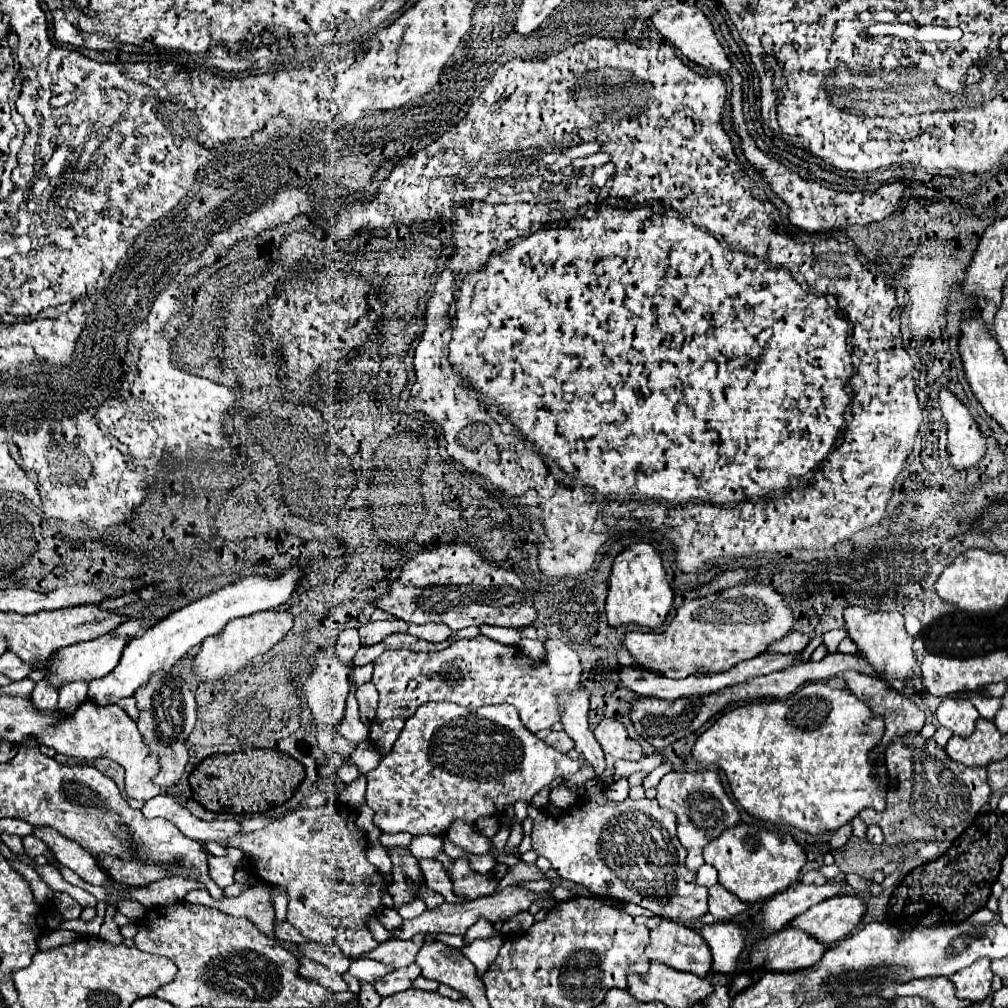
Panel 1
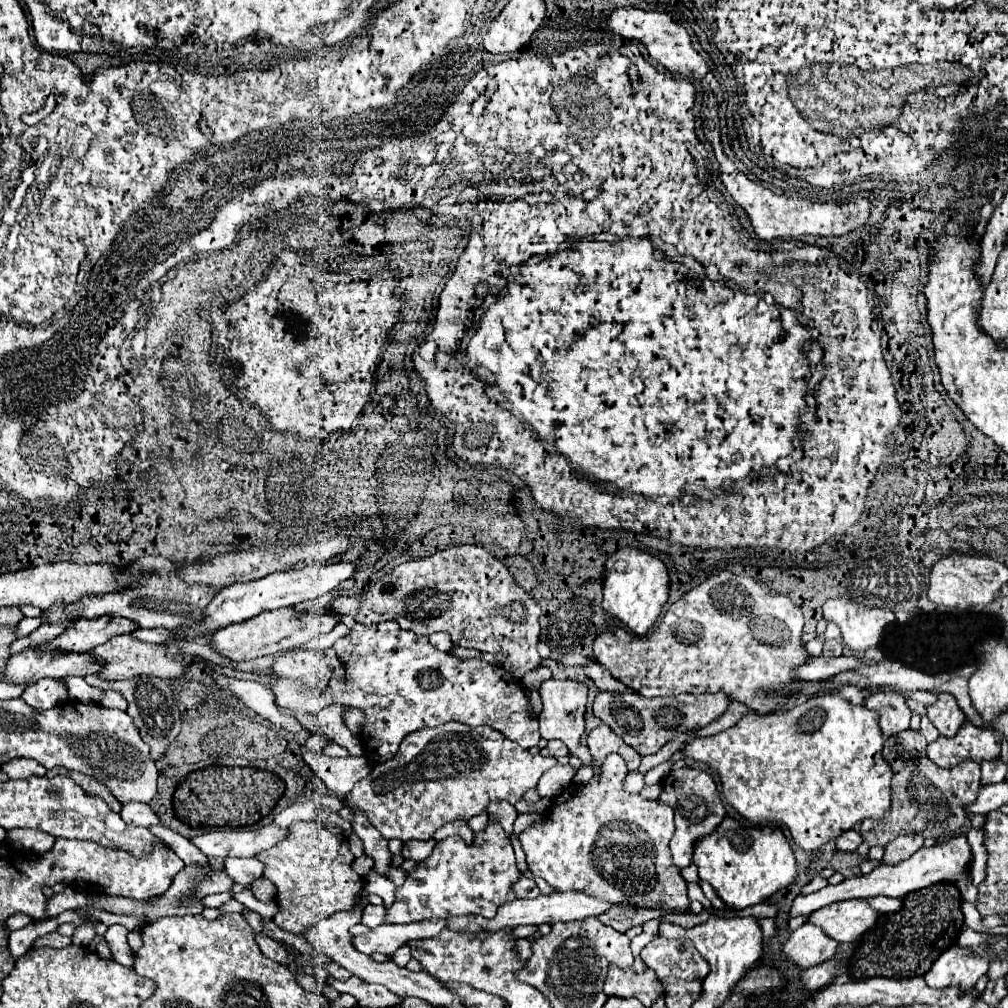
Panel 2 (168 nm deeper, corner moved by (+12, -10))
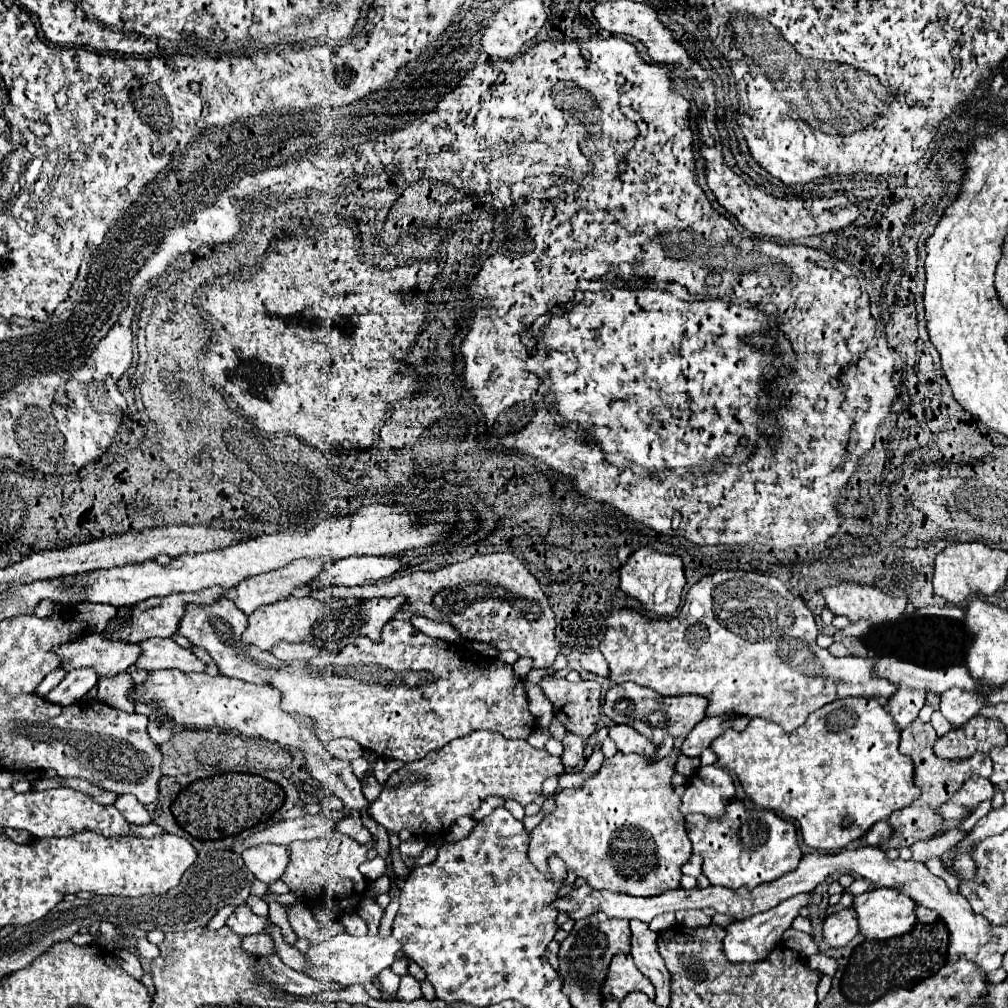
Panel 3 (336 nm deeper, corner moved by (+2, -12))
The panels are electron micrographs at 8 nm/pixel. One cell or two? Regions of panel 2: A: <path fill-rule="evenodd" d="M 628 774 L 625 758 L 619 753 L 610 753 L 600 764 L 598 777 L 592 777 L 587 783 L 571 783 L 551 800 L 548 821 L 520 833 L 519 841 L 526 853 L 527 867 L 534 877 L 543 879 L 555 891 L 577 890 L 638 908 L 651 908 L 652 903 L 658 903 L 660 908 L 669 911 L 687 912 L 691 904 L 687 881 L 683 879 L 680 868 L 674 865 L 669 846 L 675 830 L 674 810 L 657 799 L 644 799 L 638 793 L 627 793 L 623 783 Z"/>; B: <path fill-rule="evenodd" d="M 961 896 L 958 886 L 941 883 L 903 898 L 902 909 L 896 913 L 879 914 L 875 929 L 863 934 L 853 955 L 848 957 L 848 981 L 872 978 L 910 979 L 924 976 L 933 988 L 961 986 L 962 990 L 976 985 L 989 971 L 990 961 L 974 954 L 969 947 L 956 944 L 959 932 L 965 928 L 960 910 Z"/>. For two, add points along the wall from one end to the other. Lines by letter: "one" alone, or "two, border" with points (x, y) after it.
A: one
B: two, border (955, 943), (952, 943), (931, 964), (924, 975)

